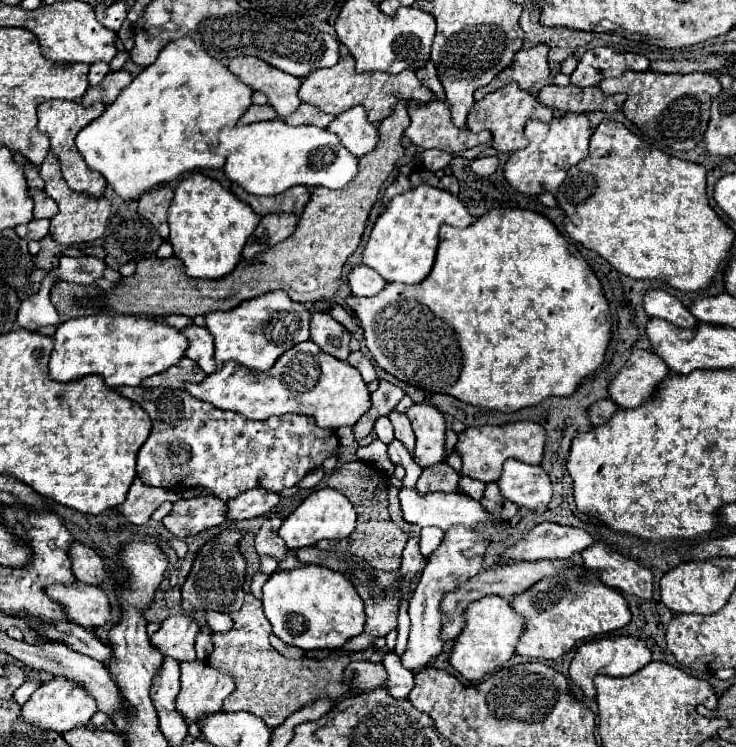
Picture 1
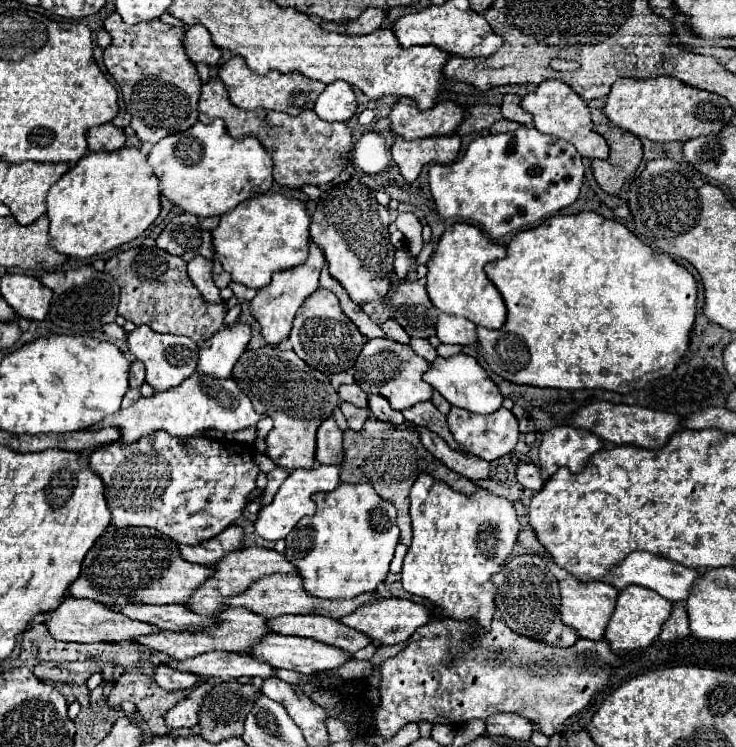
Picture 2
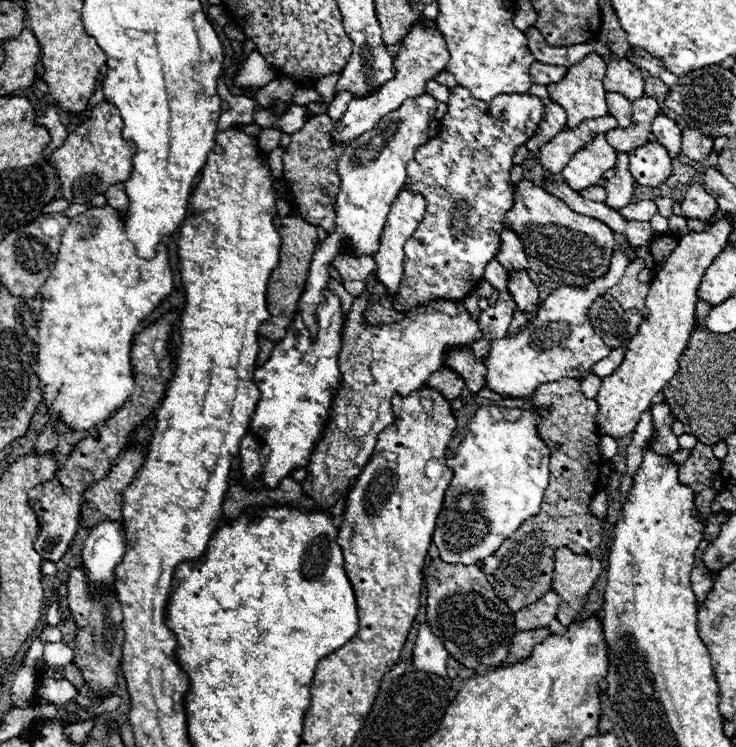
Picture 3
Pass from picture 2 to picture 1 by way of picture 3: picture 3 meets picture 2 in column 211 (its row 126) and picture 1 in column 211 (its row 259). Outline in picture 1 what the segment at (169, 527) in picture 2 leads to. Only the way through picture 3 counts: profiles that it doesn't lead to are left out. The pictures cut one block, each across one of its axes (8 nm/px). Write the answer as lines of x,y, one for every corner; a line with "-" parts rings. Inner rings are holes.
122,386
116,392
122,396
130,396
152,418
152,432
144,442
144,446
140,448
138,464
136,464
138,476
148,486
160,486
178,494
190,488
204,488
212,492
216,498
228,502
250,488
266,488
272,492
292,488
308,472
320,468
328,456
338,454
338,436
334,434
334,430
320,428
318,432
318,426
312,420
312,416
282,414
282,416
270,416
266,420
254,422
236,412
220,410
204,400
198,400
190,396
186,390

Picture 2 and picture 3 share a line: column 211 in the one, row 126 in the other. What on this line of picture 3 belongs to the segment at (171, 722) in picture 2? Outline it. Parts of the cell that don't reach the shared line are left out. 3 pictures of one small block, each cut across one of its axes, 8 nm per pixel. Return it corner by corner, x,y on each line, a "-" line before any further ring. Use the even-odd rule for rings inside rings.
690,126
682,128
682,154
686,154
688,158
706,160
712,146
714,146
714,138
706,136
700,130
694,130

